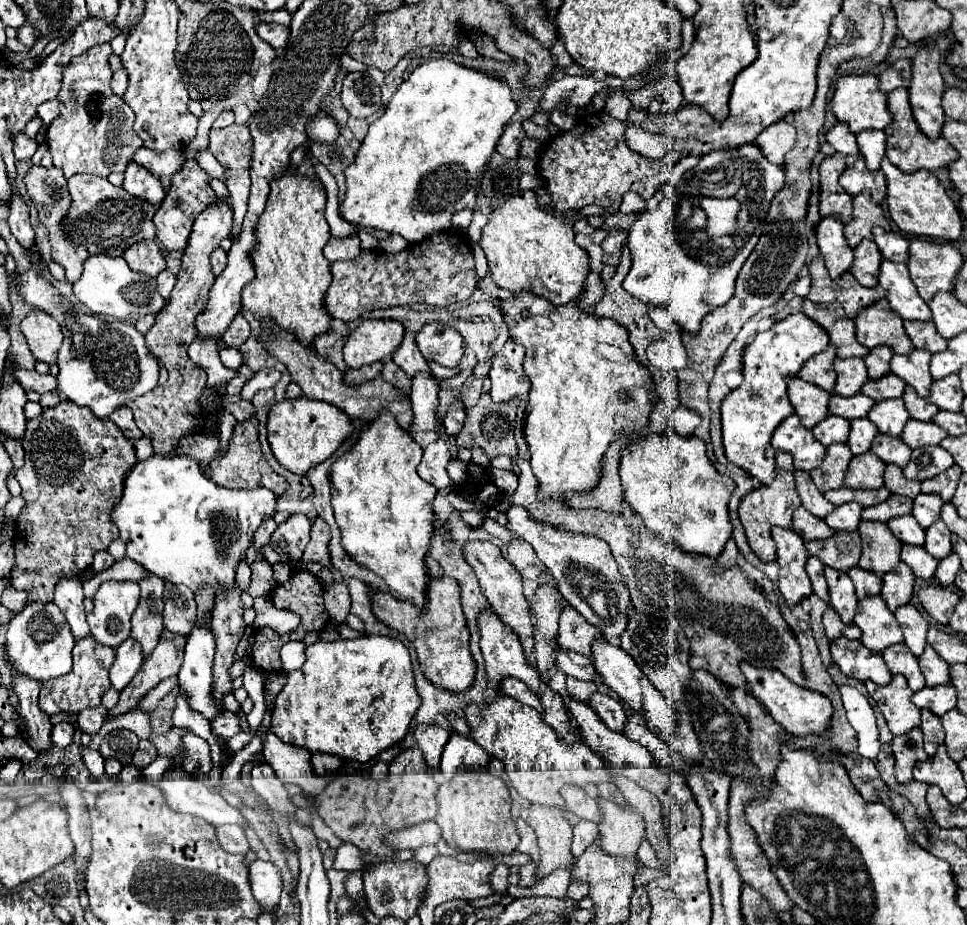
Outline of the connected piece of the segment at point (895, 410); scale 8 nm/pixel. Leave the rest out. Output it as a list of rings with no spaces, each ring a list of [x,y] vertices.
[[[886,399],[874,403],[874,407],[868,411],[868,419],[878,427],[880,433],[900,437],[910,415],[906,413],[902,399]]]

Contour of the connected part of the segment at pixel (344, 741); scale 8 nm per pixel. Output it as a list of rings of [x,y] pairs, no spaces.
[[[360,635],[356,639],[338,639],[332,643],[316,641],[306,647],[304,665],[288,673],[288,683],[276,697],[272,731],[284,743],[304,747],[310,753],[320,751],[348,761],[366,763],[406,737],[418,707],[420,697],[414,687],[412,663],[402,641],[384,635]]]

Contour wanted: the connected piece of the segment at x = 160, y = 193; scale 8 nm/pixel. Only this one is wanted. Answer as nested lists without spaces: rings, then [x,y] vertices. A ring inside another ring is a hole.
[[[130,161],[126,173],[124,173],[124,185],[122,185],[130,195],[134,197],[140,197],[140,199],[146,199],[154,205],[162,203],[166,193],[164,193],[164,187],[162,183],[148,171],[148,169],[142,169],[142,165]]]

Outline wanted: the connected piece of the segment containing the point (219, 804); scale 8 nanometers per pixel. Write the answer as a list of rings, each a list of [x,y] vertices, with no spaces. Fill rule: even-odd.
[[[180,769],[170,771],[164,775],[164,779],[158,783],[162,789],[166,803],[178,811],[178,813],[188,813],[194,817],[202,817],[214,827],[226,825],[226,823],[236,823],[240,827],[250,827],[248,821],[244,819],[242,811],[238,807],[228,805],[222,795],[206,787],[204,783],[198,781],[182,781]]]

